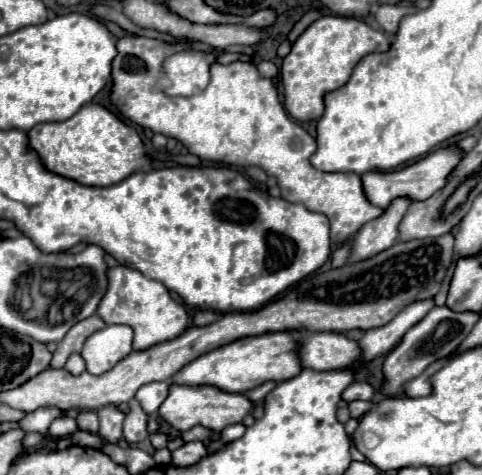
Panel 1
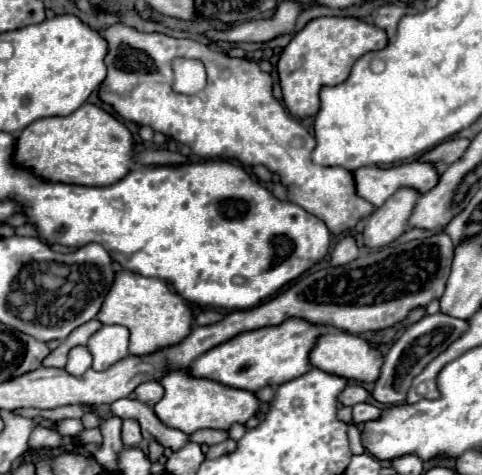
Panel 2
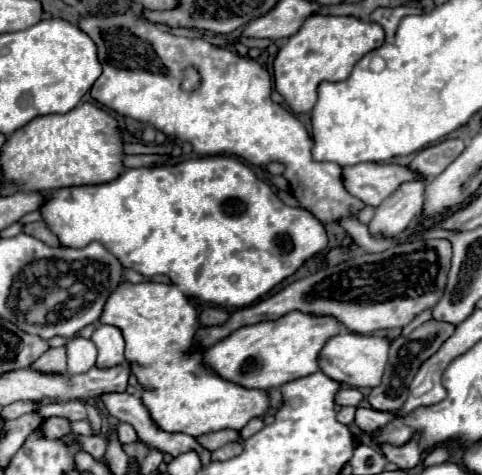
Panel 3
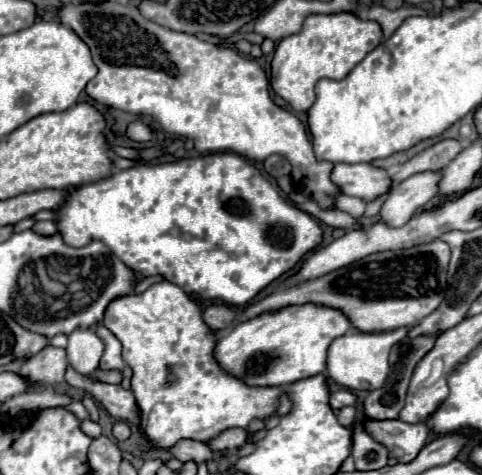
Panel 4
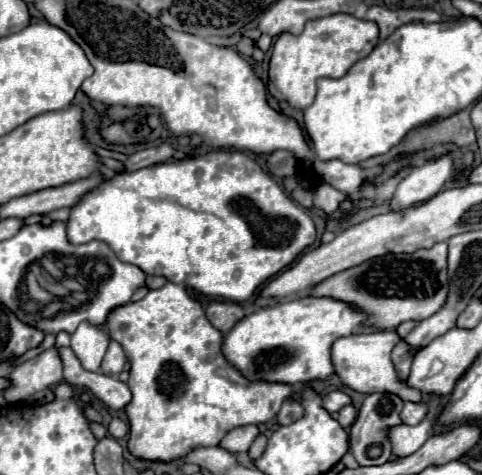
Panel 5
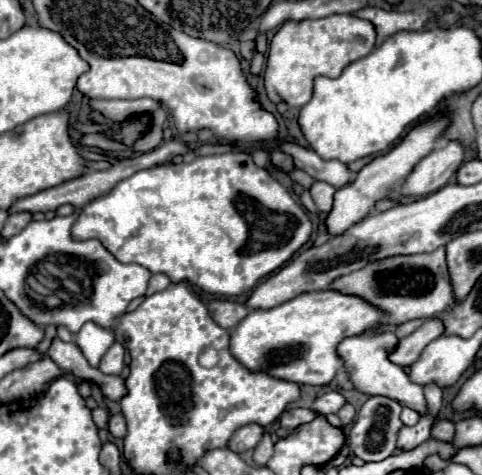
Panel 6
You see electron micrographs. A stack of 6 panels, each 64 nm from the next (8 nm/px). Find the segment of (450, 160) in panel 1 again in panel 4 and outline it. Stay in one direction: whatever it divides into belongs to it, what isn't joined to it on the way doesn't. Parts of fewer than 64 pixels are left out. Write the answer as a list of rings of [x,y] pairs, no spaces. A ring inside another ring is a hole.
[[[334,164],[330,178],[340,188],[340,192],[358,196],[366,202],[378,198],[390,188],[386,170],[374,168],[370,164]]]

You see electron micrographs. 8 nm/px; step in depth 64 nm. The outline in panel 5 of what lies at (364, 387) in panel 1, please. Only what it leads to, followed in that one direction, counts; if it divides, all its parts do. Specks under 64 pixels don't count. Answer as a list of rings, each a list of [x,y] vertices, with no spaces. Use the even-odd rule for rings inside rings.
[[[340,390],[322,396],[322,408],[328,410],[330,414],[332,414],[332,412],[338,412],[338,410],[340,410],[342,406],[346,406],[346,404],[350,404],[350,398],[348,398],[344,392],[340,392]]]

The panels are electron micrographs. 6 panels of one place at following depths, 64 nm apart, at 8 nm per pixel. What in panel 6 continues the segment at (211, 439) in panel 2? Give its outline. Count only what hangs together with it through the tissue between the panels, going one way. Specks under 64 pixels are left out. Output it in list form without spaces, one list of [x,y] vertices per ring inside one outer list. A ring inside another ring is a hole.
[[[260,424],[242,426],[242,428],[238,428],[236,434],[232,436],[232,440],[230,440],[230,450],[242,454],[242,452],[254,448],[254,446],[260,442],[262,434],[264,434],[264,428],[262,428]]]

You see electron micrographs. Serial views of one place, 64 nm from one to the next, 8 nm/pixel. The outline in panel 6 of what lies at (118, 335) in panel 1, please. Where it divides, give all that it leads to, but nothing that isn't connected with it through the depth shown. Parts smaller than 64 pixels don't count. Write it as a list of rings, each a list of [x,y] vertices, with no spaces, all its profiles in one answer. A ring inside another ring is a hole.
[[[120,342],[112,344],[110,350],[104,354],[104,358],[100,360],[100,372],[104,374],[114,374],[120,376],[122,368],[124,368],[124,346]]]

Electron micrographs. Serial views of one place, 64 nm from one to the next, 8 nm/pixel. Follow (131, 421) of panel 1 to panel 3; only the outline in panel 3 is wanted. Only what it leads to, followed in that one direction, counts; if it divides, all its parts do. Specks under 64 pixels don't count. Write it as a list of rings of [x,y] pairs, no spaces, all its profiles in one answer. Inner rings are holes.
[[[120,422],[118,424],[118,428],[116,428],[116,432],[118,432],[118,440],[122,442],[122,444],[130,444],[130,442],[136,442],[136,430],[130,426],[130,424],[124,424],[124,422]]]

